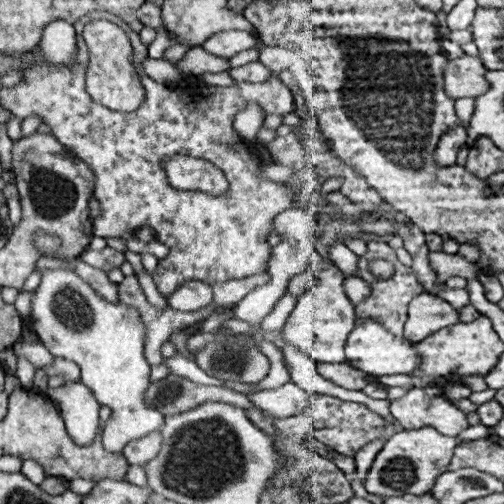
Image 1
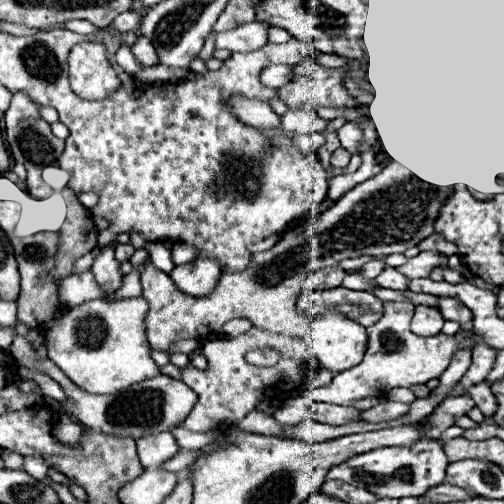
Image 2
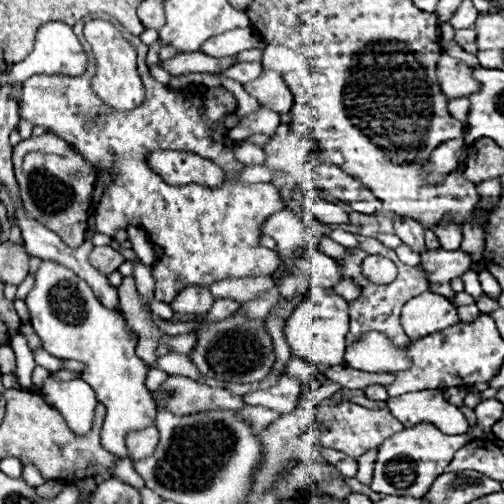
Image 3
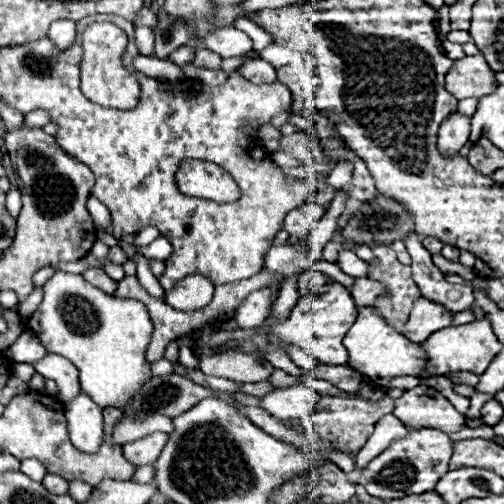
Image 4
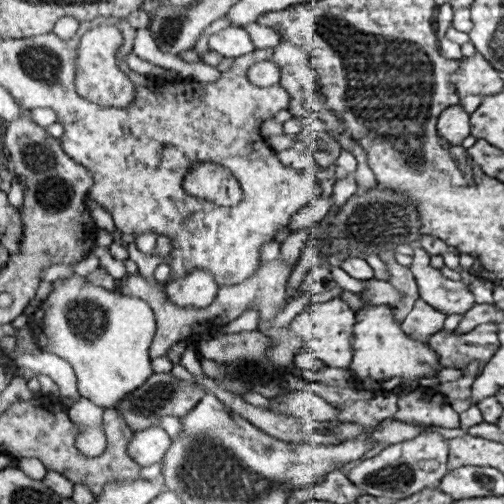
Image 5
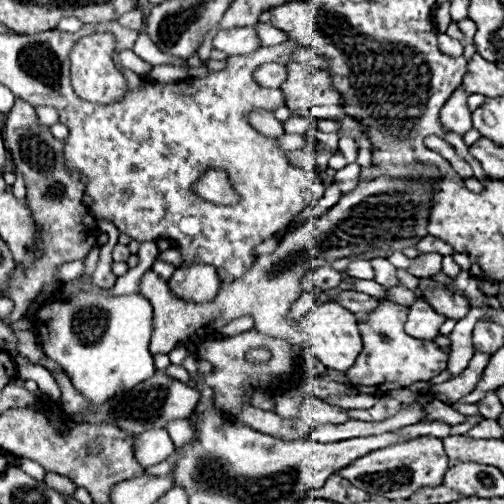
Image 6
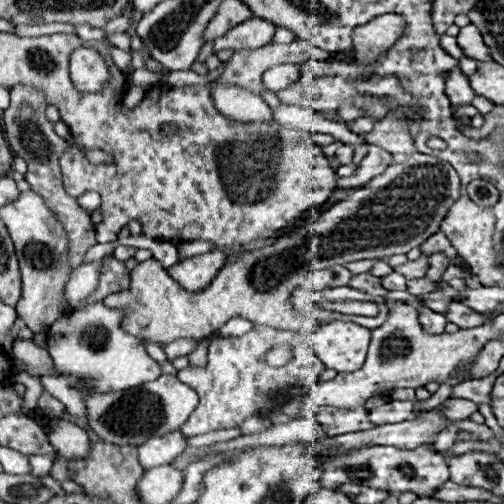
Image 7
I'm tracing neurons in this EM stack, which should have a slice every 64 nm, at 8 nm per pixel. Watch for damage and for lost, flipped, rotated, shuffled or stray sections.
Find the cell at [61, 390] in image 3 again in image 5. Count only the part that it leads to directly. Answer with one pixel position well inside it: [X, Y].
[92, 443]

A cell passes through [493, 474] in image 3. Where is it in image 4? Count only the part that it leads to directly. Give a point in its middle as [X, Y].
[478, 453]

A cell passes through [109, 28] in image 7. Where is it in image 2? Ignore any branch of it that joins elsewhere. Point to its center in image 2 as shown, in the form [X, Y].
[127, 21]

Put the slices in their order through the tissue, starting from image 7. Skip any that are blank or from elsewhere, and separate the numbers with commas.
7, 2, 6, 5, 4, 1, 3

